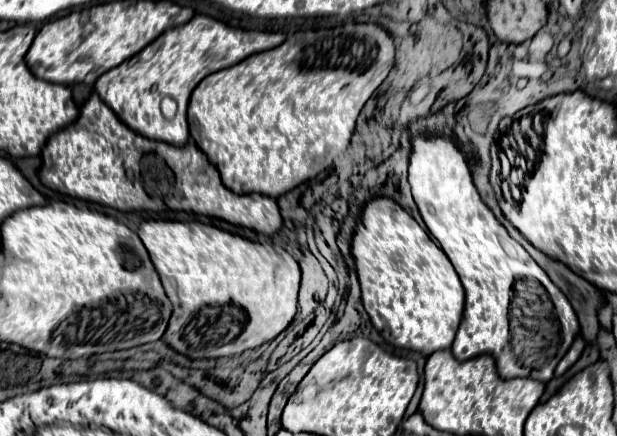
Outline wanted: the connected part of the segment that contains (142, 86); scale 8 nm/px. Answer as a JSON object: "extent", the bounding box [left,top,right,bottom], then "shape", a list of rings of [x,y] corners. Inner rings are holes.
{"extent":[94,16,286,144],"shape":[[[194,16],[188,24],[184,26],[176,26],[176,28],[168,28],[160,38],[156,38],[156,42],[148,44],[140,54],[132,56],[128,62],[122,62],[120,66],[104,72],[94,88],[98,92],[98,96],[102,98],[104,104],[108,104],[114,114],[120,114],[120,118],[124,118],[124,122],[128,122],[132,126],[132,130],[140,130],[140,134],[150,134],[150,138],[164,138],[164,142],[176,142],[176,144],[184,144],[190,140],[190,128],[188,128],[188,120],[186,120],[186,112],[188,112],[188,102],[190,102],[190,94],[192,90],[200,84],[200,80],[204,80],[206,76],[224,70],[228,66],[238,64],[240,60],[256,54],[256,52],[264,52],[264,50],[272,50],[276,46],[280,46],[284,42],[286,34],[284,32],[258,32],[258,30],[238,30],[232,26],[226,26],[210,16]],[[164,96],[170,96],[178,102],[178,112],[176,118],[168,120],[162,116],[160,112],[160,100]]]}

